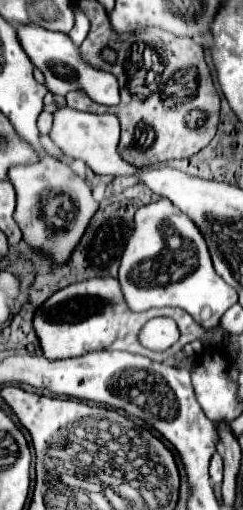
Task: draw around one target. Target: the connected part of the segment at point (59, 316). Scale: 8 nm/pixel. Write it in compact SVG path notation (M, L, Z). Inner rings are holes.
M92 278L86 282L66 286L64 290L58 290L48 302L44 302L36 310L34 330L42 342L44 356L50 360L76 358L76 356L82 356L82 354L88 354L94 350L126 350L132 354L148 356L156 362L164 362L172 354L182 350L188 342L200 340L202 344L214 346L224 340L224 330L218 330L218 328L204 330L182 308L158 308L158 310L148 310L148 312L132 312L126 306L120 282L116 278ZM154 316L170 316L172 320L176 320L178 330L180 330L180 340L164 352L152 352L152 350L144 348L138 340L142 326Z

